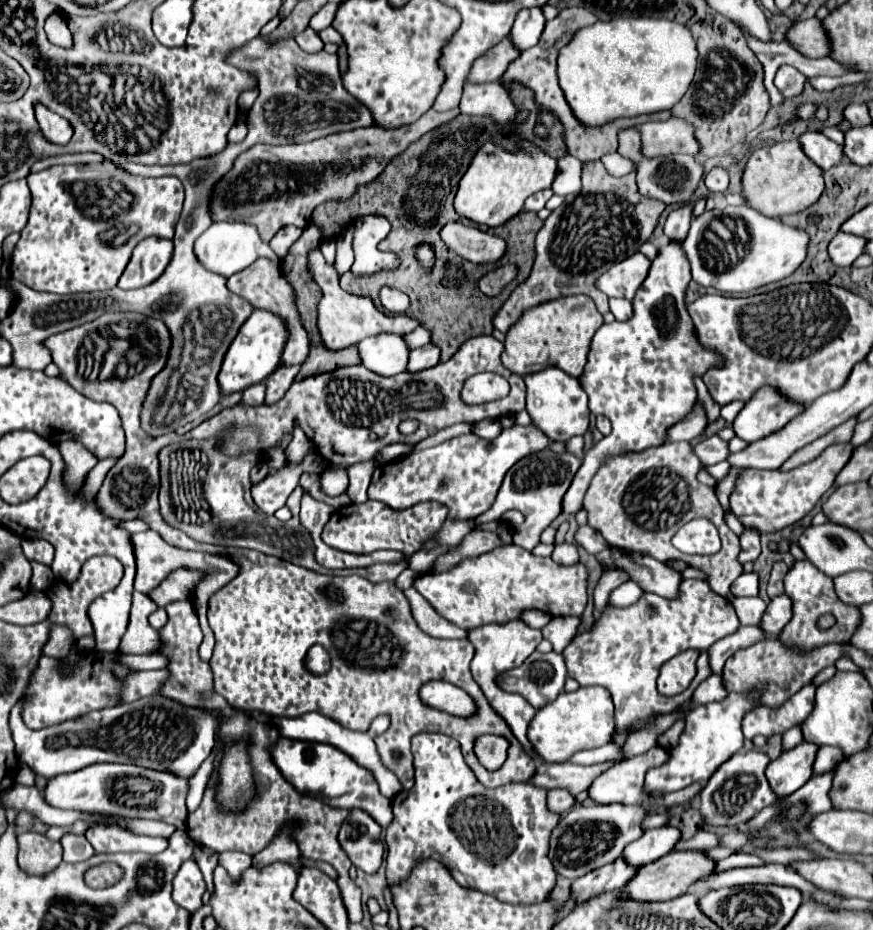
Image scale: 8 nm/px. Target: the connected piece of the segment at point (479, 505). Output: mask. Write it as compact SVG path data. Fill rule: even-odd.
M534 425L504 429L496 439L486 441L474 433L454 437L432 449L412 451L410 455L382 463L372 473L368 497L402 509L420 501L446 501L450 519L474 519L490 509L506 471L520 459L548 447L546 435Z

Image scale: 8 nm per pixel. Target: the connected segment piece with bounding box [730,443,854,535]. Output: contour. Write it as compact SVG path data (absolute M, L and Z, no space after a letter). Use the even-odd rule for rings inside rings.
M834 445L828 447L826 453L822 453L814 463L806 463L806 467L798 467L794 471L782 473L782 471L760 471L760 469L746 469L742 471L742 479L738 479L738 487L734 495L730 497L730 505L734 515L740 519L740 523L748 529L756 529L760 535L780 531L802 517L806 517L814 505L820 501L820 497L834 485L836 475L842 471L842 467L852 457L852 445Z

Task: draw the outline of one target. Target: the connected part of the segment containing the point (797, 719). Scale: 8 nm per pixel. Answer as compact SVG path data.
M814 685L802 687L796 695L792 695L780 709L770 707L756 707L754 711L748 711L742 719L742 731L746 739L754 739L756 735L772 737L776 733L784 733L794 723L802 723L812 709L814 709Z

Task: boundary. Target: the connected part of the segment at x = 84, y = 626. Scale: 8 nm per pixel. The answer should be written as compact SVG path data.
M94 556L88 559L82 567L82 575L74 583L66 583L58 581L56 587L52 587L48 591L50 599L54 599L54 611L50 613L50 623L66 623L74 635L80 639L82 635L93 635L93 627L90 627L90 619L88 619L88 607L102 593L113 590L118 586L124 574L122 564L114 557Z

